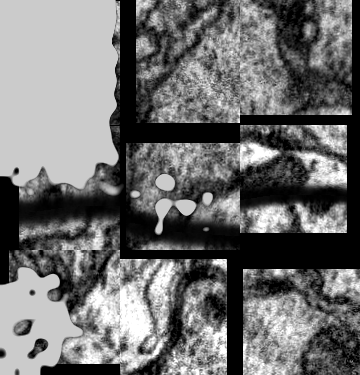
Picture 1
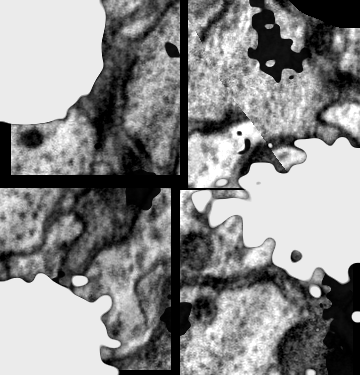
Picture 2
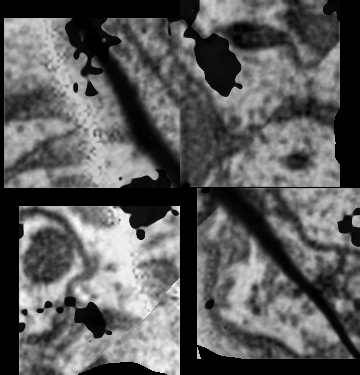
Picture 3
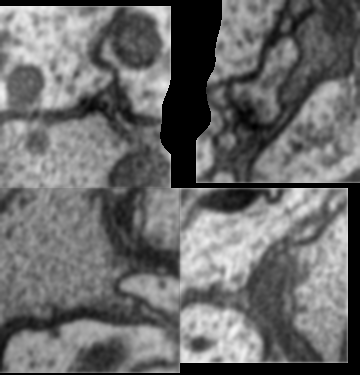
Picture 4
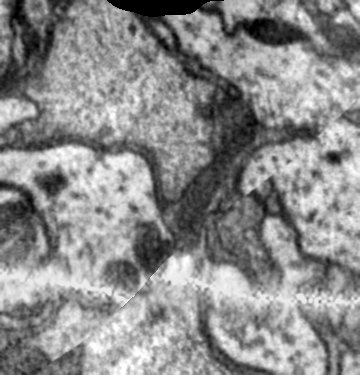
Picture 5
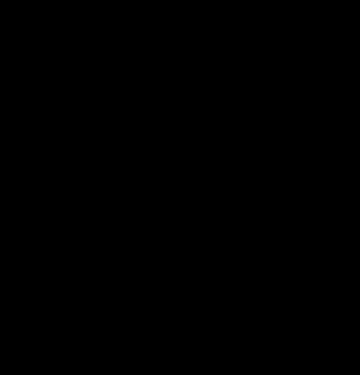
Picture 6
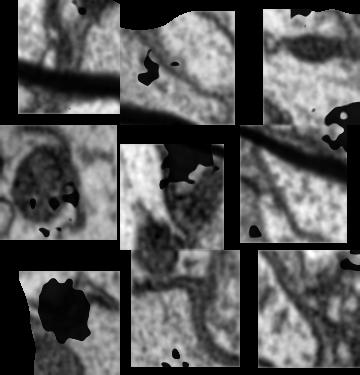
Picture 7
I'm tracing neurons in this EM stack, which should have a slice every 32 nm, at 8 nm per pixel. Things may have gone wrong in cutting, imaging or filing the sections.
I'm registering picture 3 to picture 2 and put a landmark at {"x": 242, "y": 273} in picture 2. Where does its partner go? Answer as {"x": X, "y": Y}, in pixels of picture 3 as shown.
{"x": 118, "y": 314}

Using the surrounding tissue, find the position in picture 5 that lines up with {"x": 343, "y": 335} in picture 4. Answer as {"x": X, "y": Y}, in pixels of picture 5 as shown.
{"x": 160, "y": 170}

